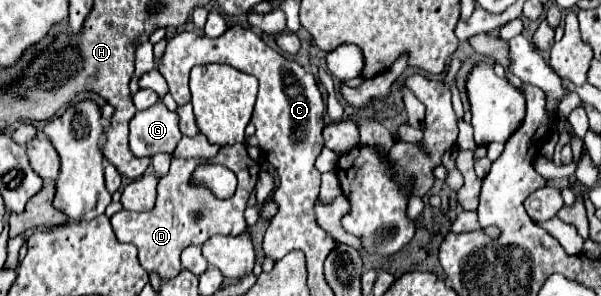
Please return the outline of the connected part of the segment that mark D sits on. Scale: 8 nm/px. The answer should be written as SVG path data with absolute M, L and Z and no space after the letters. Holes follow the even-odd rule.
M245 144L223 146L219 150L219 154L213 156L211 160L197 160L197 158L179 160L179 158L173 158L169 172L159 178L157 202L155 202L153 210L145 212L145 214L119 210L117 214L111 216L113 232L115 232L119 242L129 242L129 244L137 246L139 264L149 274L157 274L157 276L163 276L163 278L177 276L177 272L181 270L179 254L181 254L183 248L187 248L191 244L203 244L205 240L209 240L215 234L241 234L241 232L245 232L247 226L245 226L243 212L245 212L247 200L249 200L249 194L255 188L259 170L261 170L259 162L251 160ZM201 162L223 164L231 172L235 172L235 176L239 180L235 196L231 196L229 200L221 200L209 188L201 188L201 186L191 184L191 176Z

